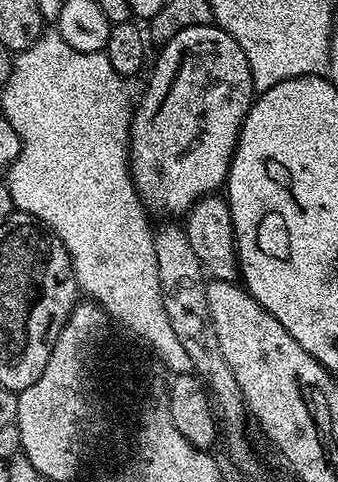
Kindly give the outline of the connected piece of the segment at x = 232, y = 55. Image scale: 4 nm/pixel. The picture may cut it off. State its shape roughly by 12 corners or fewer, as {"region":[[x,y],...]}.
{"region":[[182,29],[132,112],[145,208],[227,184],[254,102],[242,45]]}

